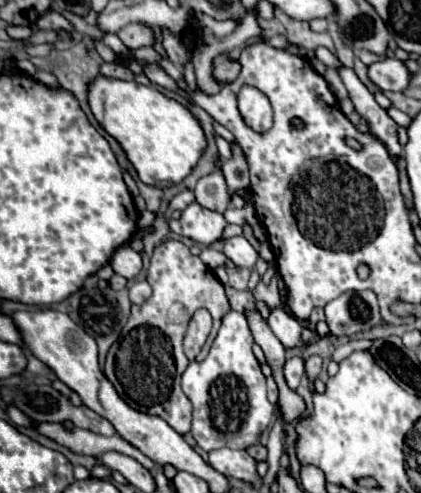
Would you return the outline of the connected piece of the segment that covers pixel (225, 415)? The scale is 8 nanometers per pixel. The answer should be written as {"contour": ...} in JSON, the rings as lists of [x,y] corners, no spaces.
{"contour":[[[232,310],[222,318],[220,332],[218,332],[208,356],[202,362],[192,360],[182,374],[182,390],[194,406],[194,420],[192,420],[190,432],[194,436],[194,440],[198,442],[198,446],[206,452],[216,450],[216,448],[224,448],[224,446],[248,448],[260,440],[260,434],[268,428],[268,424],[272,420],[274,406],[266,398],[266,378],[264,378],[260,364],[252,352],[252,344],[254,344],[254,338],[248,328],[246,316]]]}

